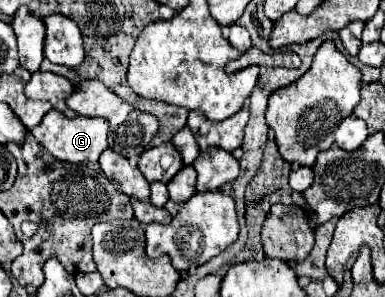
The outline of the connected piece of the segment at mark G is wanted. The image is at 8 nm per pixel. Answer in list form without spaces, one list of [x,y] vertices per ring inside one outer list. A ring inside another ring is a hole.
[[[50,110],[44,120],[32,130],[36,140],[62,162],[98,162],[98,156],[108,148],[108,120],[104,118],[66,118],[58,110]]]

